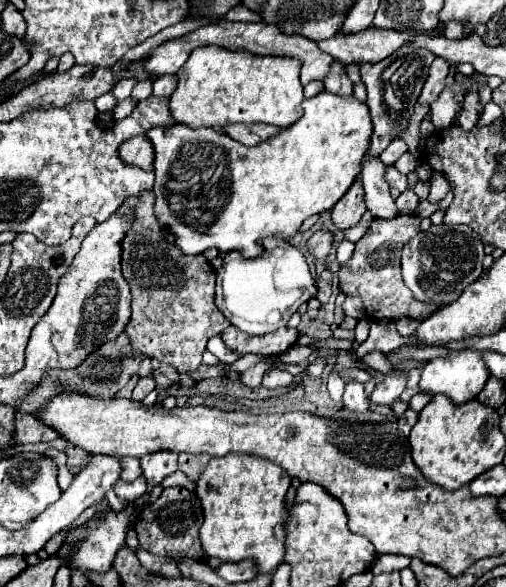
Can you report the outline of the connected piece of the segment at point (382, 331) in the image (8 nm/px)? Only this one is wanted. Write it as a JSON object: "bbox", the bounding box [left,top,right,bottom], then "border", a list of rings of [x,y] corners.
{"bbox":[356,320,414,358],"border":[[[376,320],[376,322],[370,322],[370,336],[358,346],[356,354],[362,358],[364,354],[372,352],[372,350],[380,350],[384,354],[396,350],[398,346],[414,344],[414,338],[412,336],[402,337],[396,328],[394,328],[394,322],[392,320]]]}

